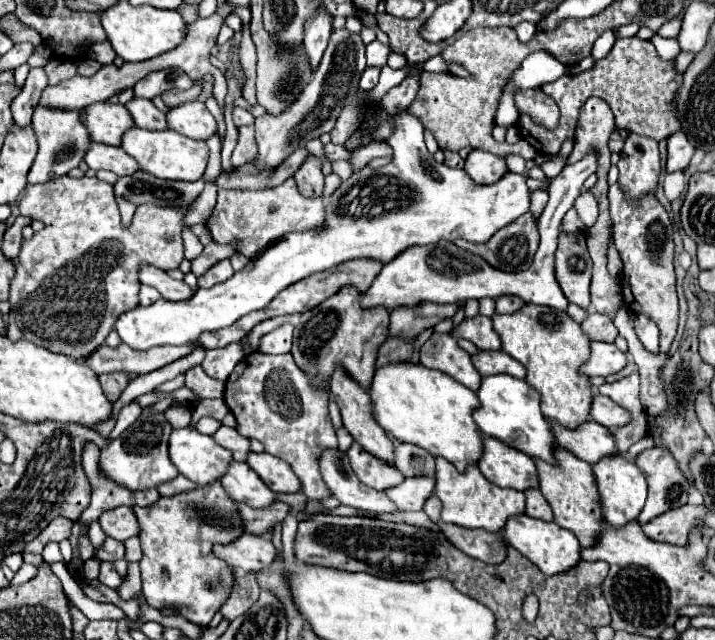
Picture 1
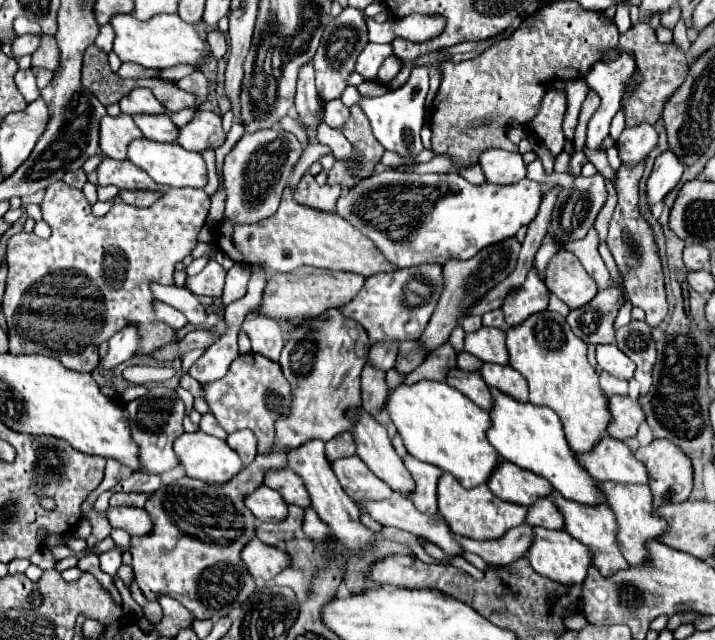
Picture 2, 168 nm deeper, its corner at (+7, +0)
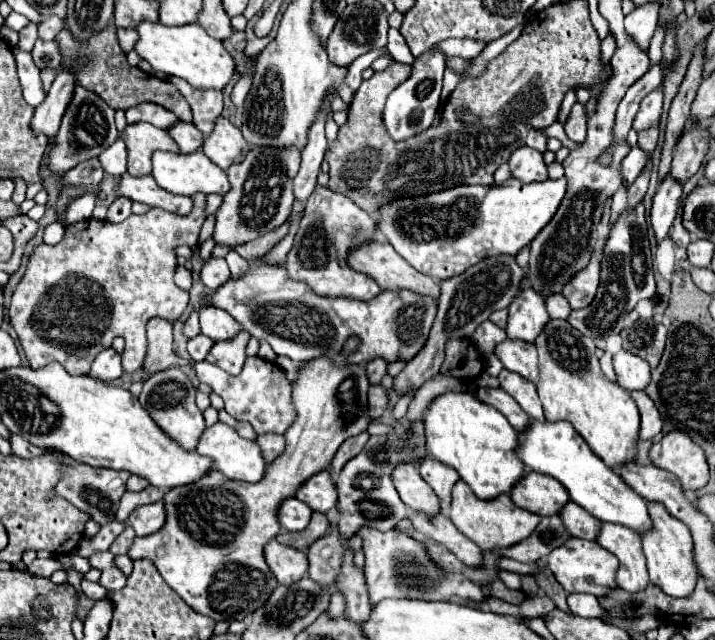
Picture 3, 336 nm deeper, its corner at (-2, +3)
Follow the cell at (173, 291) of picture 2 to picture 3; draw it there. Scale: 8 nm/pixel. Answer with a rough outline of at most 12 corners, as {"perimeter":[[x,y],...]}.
{"perimeter":[[201,307],[201,333],[233,339],[241,325],[223,309]]}

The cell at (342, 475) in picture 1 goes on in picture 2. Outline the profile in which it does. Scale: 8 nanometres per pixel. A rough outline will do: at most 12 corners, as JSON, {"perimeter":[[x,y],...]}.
{"perimeter":[[404,496],[358,502],[382,526],[424,536],[448,556],[462,554],[446,522]]}

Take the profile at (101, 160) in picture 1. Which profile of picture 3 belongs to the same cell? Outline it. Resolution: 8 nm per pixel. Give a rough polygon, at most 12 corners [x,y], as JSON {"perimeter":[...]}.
{"perimeter":[[125,173],[117,193],[177,215],[191,213],[193,199],[163,191],[151,175]]}

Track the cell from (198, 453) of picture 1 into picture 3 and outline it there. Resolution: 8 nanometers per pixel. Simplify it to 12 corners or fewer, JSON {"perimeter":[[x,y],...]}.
{"perimeter":[[225,423],[207,427],[197,453],[235,481],[257,483],[265,459]]}

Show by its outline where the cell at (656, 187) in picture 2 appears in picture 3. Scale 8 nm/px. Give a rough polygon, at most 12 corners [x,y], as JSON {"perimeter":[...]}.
{"perimeter":[[661,181],[651,207],[657,243],[669,235],[683,187]]}

